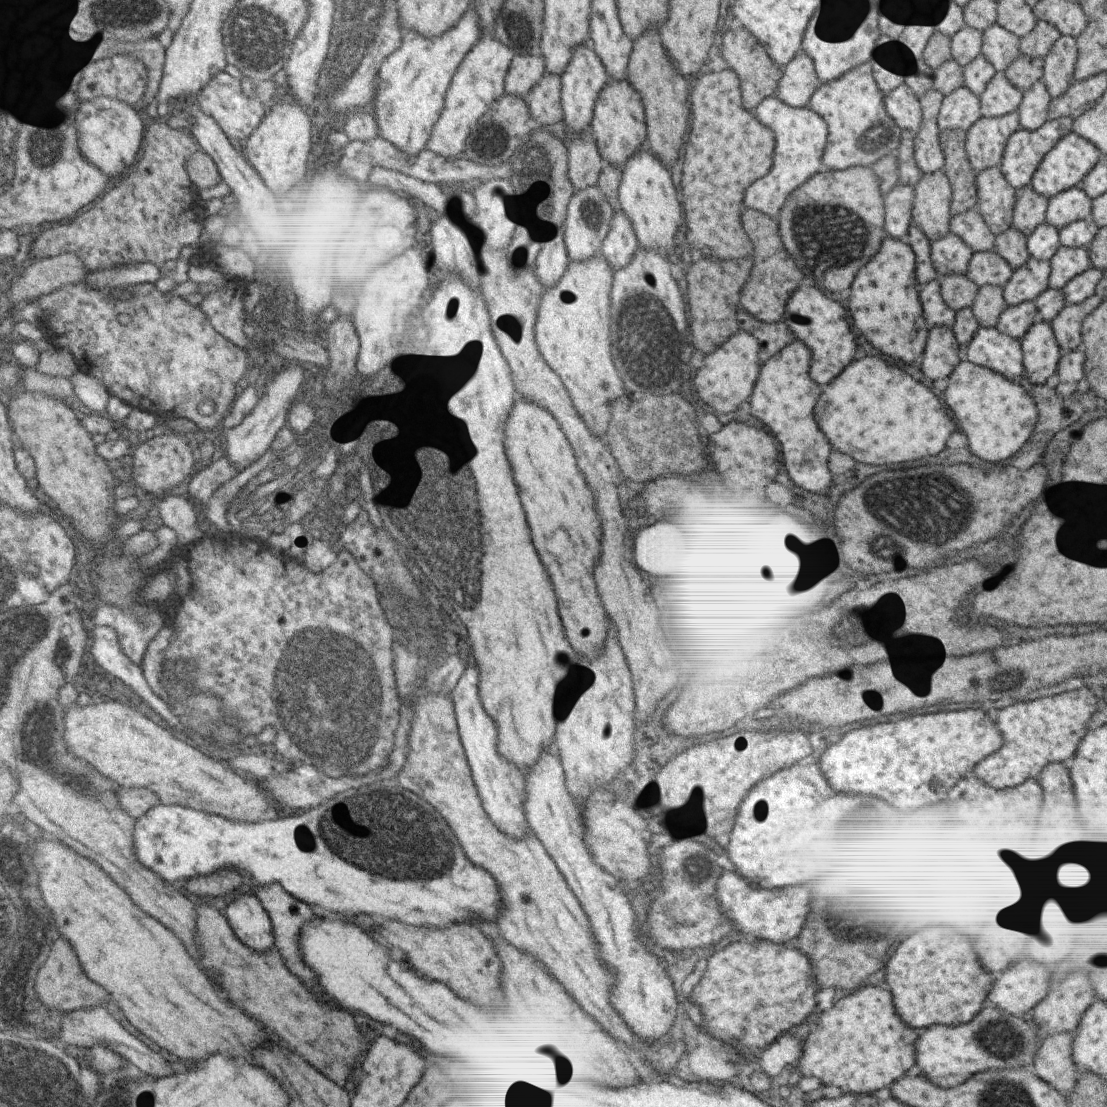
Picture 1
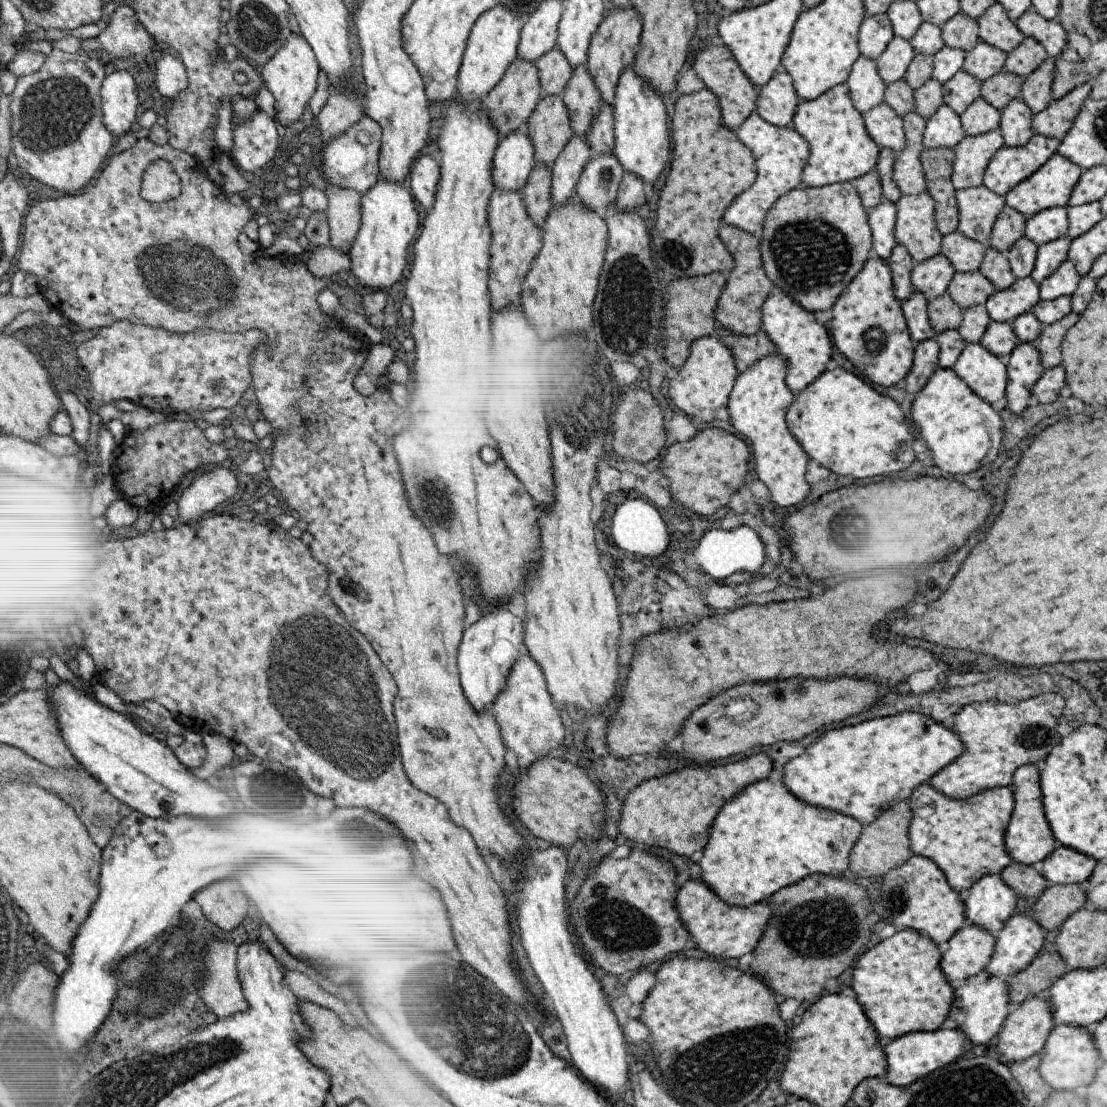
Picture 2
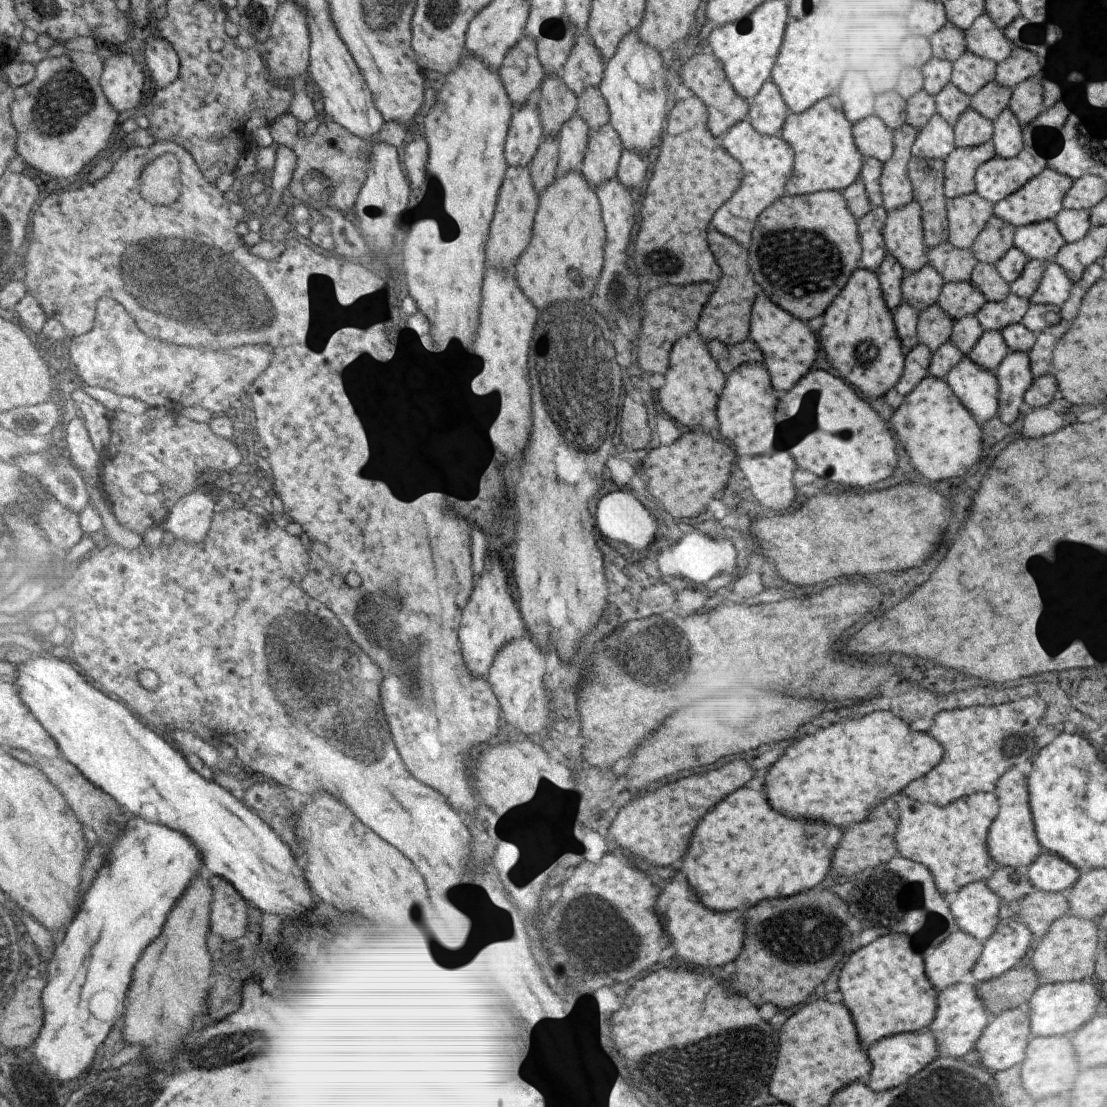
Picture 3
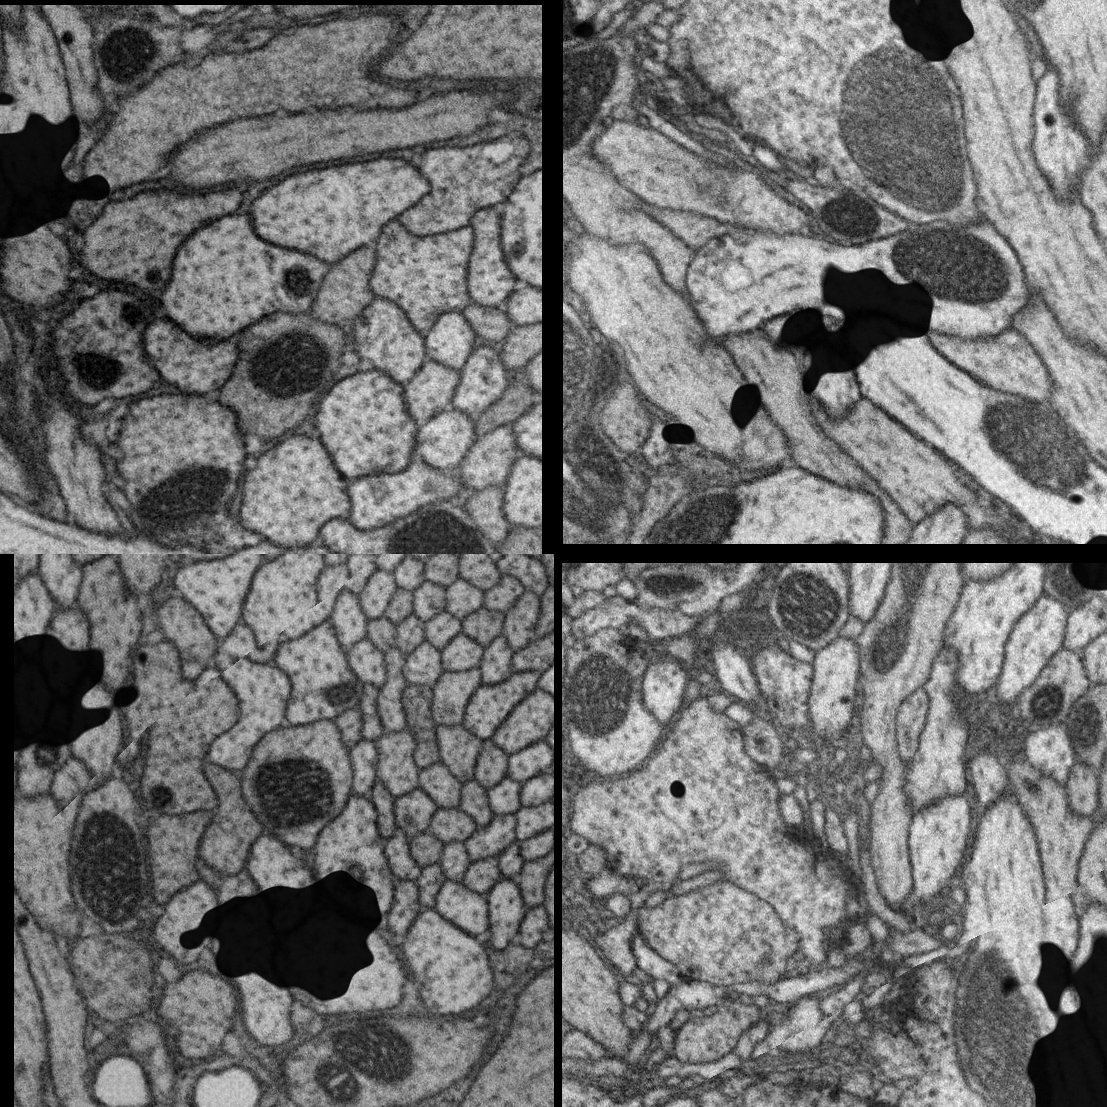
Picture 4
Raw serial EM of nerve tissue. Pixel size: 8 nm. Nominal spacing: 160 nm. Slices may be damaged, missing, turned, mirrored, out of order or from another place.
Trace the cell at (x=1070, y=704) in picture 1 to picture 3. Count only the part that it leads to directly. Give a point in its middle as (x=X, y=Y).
(x=981, y=743)

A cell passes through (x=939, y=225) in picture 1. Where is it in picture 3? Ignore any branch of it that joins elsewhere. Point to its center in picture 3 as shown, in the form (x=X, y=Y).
(x=902, y=235)

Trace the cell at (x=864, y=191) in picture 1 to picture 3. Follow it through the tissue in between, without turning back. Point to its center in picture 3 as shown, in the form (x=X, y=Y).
(x=803, y=248)

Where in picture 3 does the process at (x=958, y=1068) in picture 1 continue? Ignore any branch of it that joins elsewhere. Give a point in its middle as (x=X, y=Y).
(x=894, y=1060)

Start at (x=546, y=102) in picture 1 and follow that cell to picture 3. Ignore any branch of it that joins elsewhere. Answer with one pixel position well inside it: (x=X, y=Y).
(x=553, y=50)

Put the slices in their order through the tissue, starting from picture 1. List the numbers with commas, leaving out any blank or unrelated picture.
1, 4, 2, 3

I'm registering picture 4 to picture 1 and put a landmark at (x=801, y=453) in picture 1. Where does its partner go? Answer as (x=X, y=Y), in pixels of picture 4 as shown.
(x=273, y=999)

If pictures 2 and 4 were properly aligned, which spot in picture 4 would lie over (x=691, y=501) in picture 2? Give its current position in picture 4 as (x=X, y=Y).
(x=163, y=1047)

